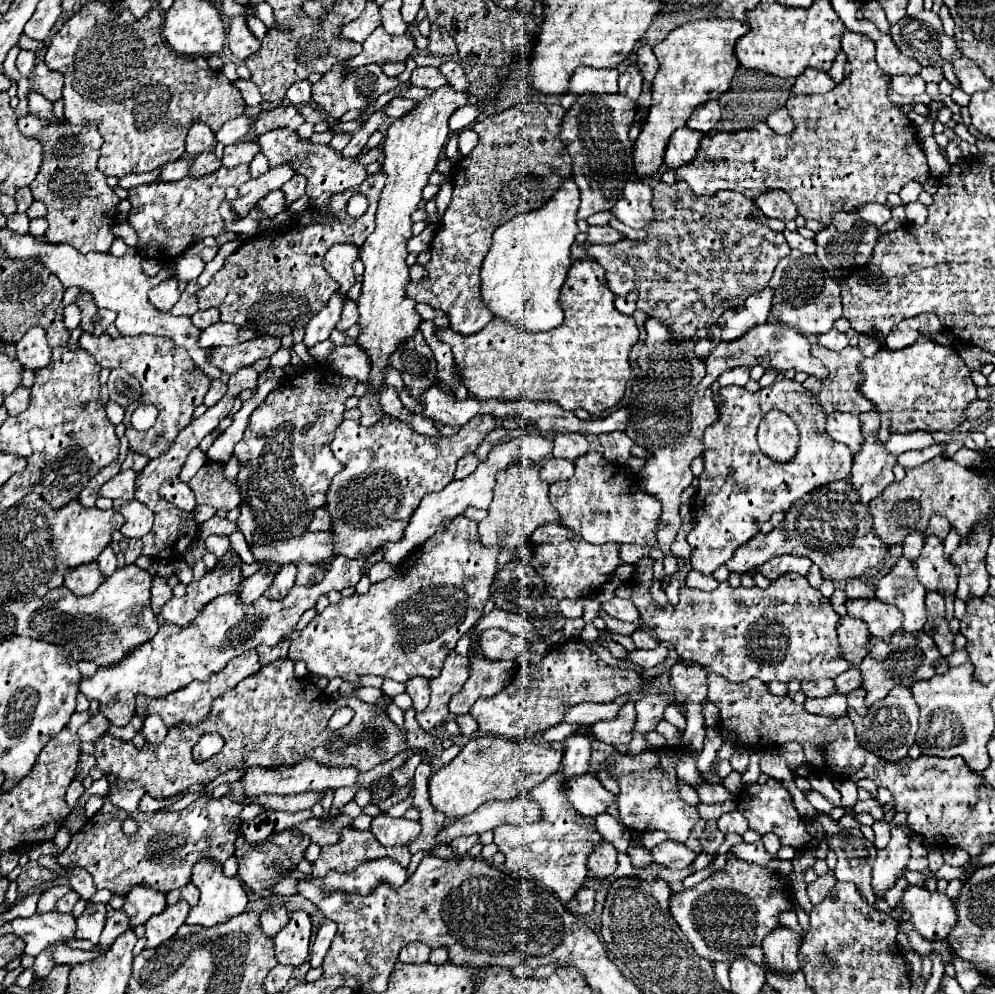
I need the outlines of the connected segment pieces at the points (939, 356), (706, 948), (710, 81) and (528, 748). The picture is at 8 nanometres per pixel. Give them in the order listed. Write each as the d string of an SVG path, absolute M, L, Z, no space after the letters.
M918 338L904 350L880 348L872 358L860 362L860 372L864 374L860 394L864 394L876 410L892 418L892 432L952 432L960 424L964 408L978 398L970 370L958 352L940 346L932 338Z
M732 852L726 854L726 866L702 880L690 890L672 894L670 912L686 938L690 940L696 954L714 962L734 962L736 958L762 962L762 940L776 928L780 928L780 914L796 910L788 888L776 886L776 872L746 860L736 858Z
M694 20L672 30L654 46L658 72L652 80L652 106L648 118L634 142L634 170L638 178L650 178L664 162L664 150L676 128L684 126L698 104L718 98L730 88L730 80L738 68L734 44L748 32L748 24L740 20Z
M482 736L470 740L450 764L432 774L428 784L430 802L438 812L446 814L446 818L456 820L468 816L488 800L508 800L532 790L548 776L562 770L562 756L564 754L560 750L550 746L514 742L498 736Z

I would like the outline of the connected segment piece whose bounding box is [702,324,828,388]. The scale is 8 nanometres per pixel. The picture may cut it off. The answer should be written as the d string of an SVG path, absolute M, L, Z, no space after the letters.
M760 324L752 330L748 330L742 338L732 340L732 342L724 342L708 354L706 376L702 378L702 388L708 388L726 370L732 370L736 366L754 366L754 364L762 364L764 368L774 368L778 372L786 372L786 370L794 368L798 372L812 374L820 380L824 380L828 374L826 368L822 366L822 362L810 354L810 344L800 332L796 332L792 328L778 326L778 324Z

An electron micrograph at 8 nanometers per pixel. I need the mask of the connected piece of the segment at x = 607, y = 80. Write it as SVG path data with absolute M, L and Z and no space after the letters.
M578 68L570 78L570 92L572 94L600 94L600 92L618 92L618 76L620 72L616 68L610 70L598 70L598 68Z

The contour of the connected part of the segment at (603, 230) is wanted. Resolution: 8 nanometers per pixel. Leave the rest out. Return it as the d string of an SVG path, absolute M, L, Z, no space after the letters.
M590 226L586 244L614 244L620 238L622 236L614 228L610 228L610 226Z

